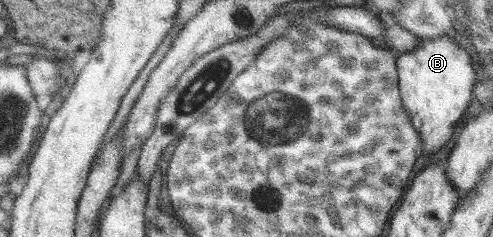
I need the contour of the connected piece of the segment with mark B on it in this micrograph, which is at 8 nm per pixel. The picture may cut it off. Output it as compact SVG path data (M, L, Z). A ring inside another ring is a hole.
M442 36L435 40L420 39L420 43L409 52L397 53L396 71L398 76L399 97L401 104L407 111L409 122L418 134L421 152L419 154L433 154L437 152L453 134L459 119L471 102L471 90L475 82L476 74L473 71L471 59L465 50L459 47L452 37Z

